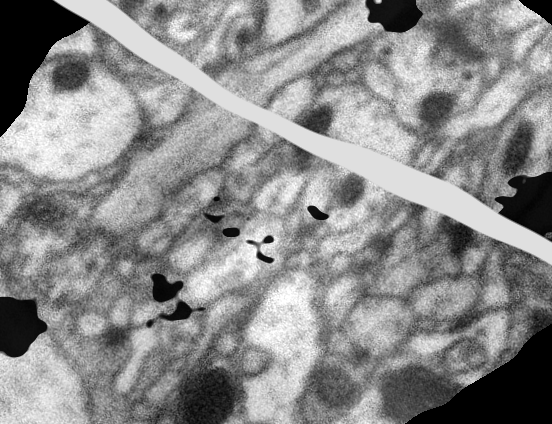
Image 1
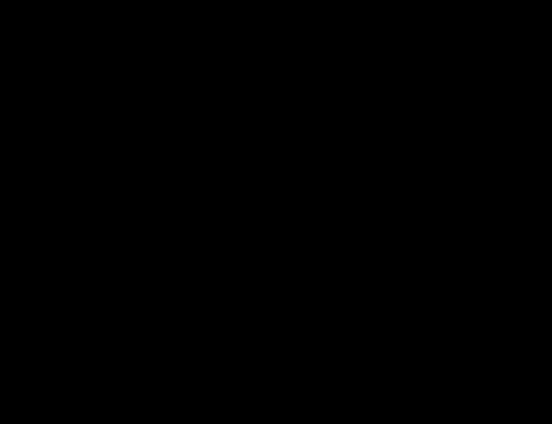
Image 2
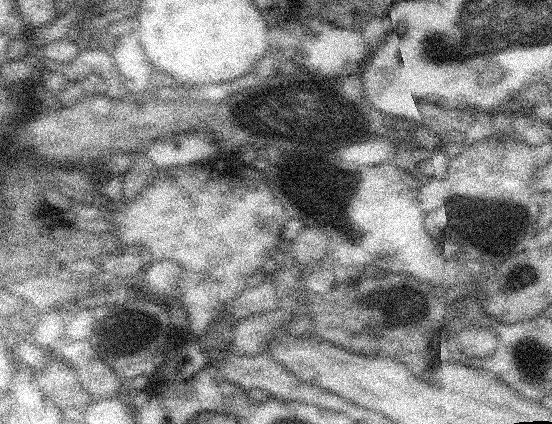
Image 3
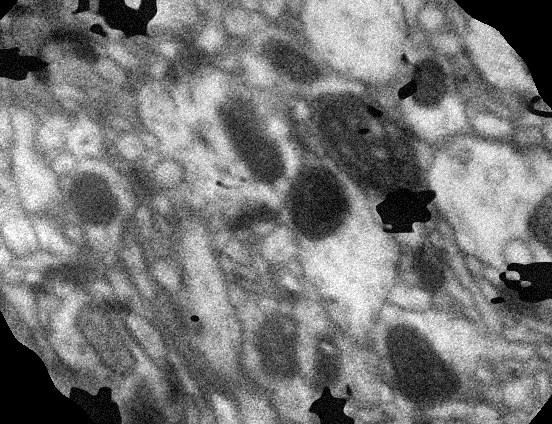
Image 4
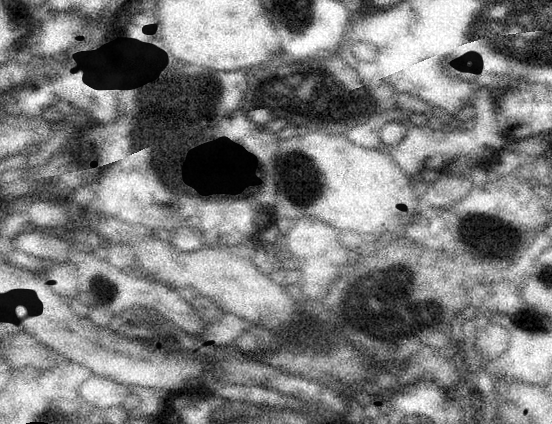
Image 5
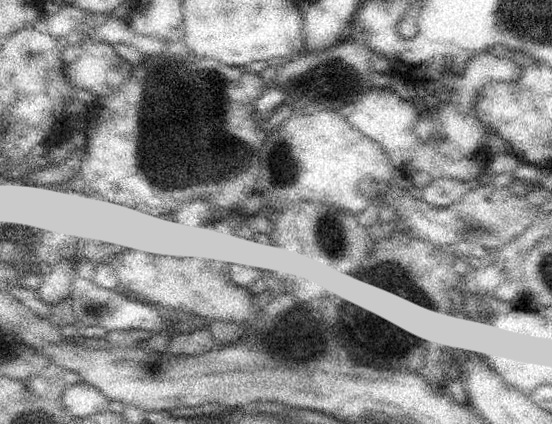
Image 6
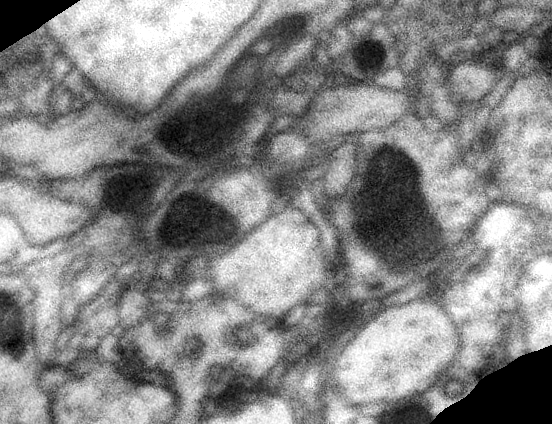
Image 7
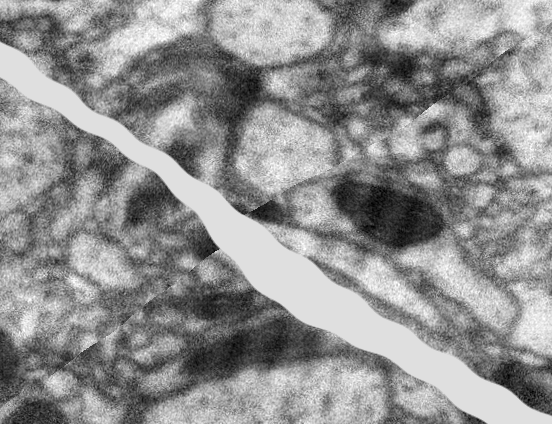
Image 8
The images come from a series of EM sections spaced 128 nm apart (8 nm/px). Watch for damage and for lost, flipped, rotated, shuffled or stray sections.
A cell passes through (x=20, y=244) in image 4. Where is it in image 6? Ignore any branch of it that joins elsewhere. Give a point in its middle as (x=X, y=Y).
(x=83, y=399)

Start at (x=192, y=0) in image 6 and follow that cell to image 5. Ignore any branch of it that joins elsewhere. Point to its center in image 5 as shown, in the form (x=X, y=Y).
(x=213, y=21)

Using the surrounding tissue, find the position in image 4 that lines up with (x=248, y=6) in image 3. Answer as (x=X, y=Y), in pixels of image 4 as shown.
(x=396, y=28)

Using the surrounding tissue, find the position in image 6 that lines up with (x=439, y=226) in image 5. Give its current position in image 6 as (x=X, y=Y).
(x=432, y=217)

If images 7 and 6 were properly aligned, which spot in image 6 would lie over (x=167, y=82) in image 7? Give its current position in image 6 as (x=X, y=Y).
(x=291, y=397)

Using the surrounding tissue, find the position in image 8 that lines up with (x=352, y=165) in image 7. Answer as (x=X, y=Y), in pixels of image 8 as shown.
(x=166, y=232)

